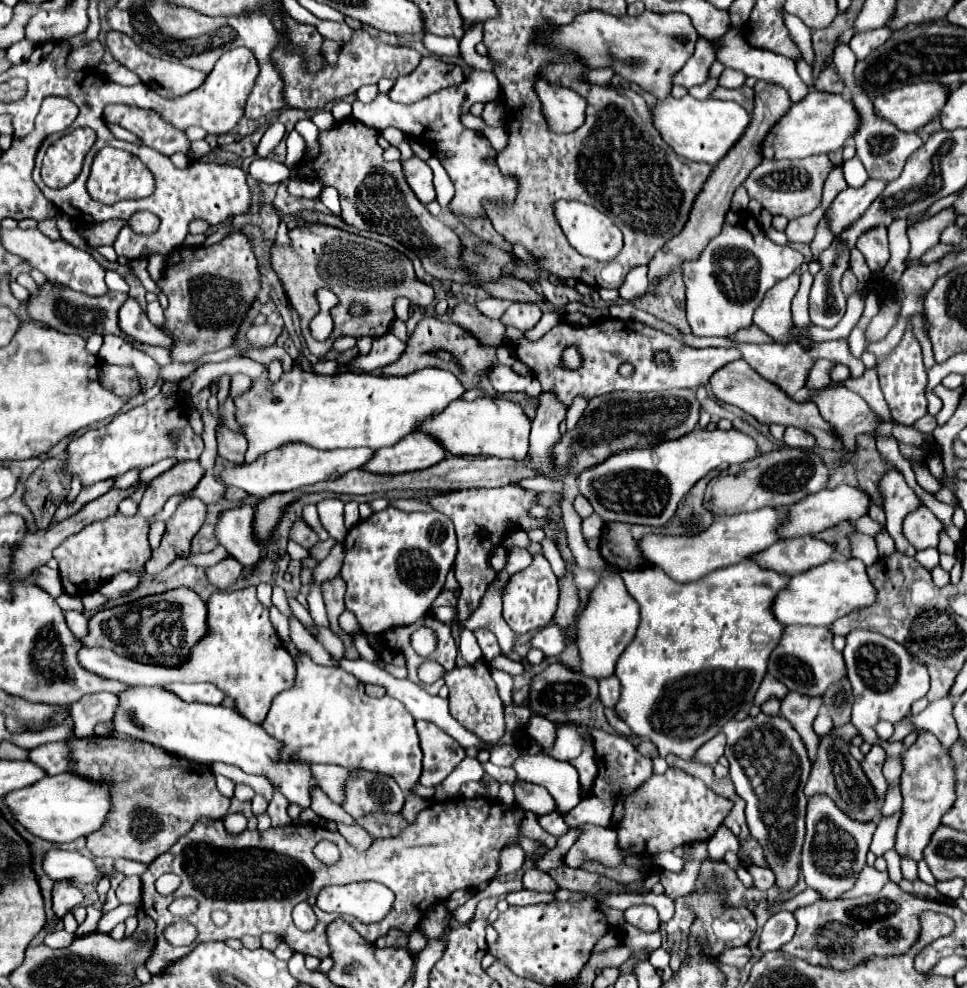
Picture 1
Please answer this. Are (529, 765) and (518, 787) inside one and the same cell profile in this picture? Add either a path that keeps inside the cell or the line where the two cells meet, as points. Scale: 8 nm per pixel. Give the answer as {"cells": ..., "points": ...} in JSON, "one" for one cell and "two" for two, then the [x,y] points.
{"cells":"two","points":[[518,779],[545,787],[547,792],[553,797],[556,811]]}

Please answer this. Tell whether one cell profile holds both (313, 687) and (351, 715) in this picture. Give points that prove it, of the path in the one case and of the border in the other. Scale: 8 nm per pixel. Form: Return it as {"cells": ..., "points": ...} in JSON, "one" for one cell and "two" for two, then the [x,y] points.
{"cells":"one","points":[[334,702]]}

